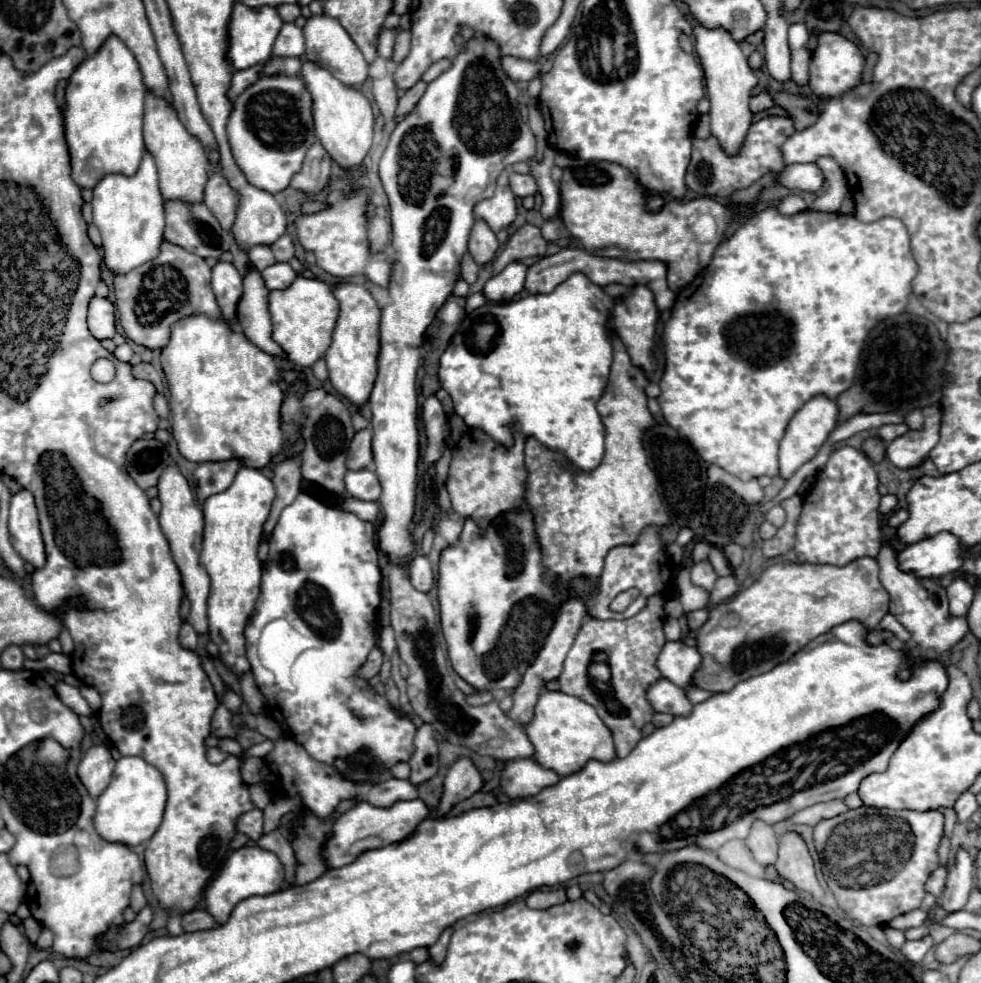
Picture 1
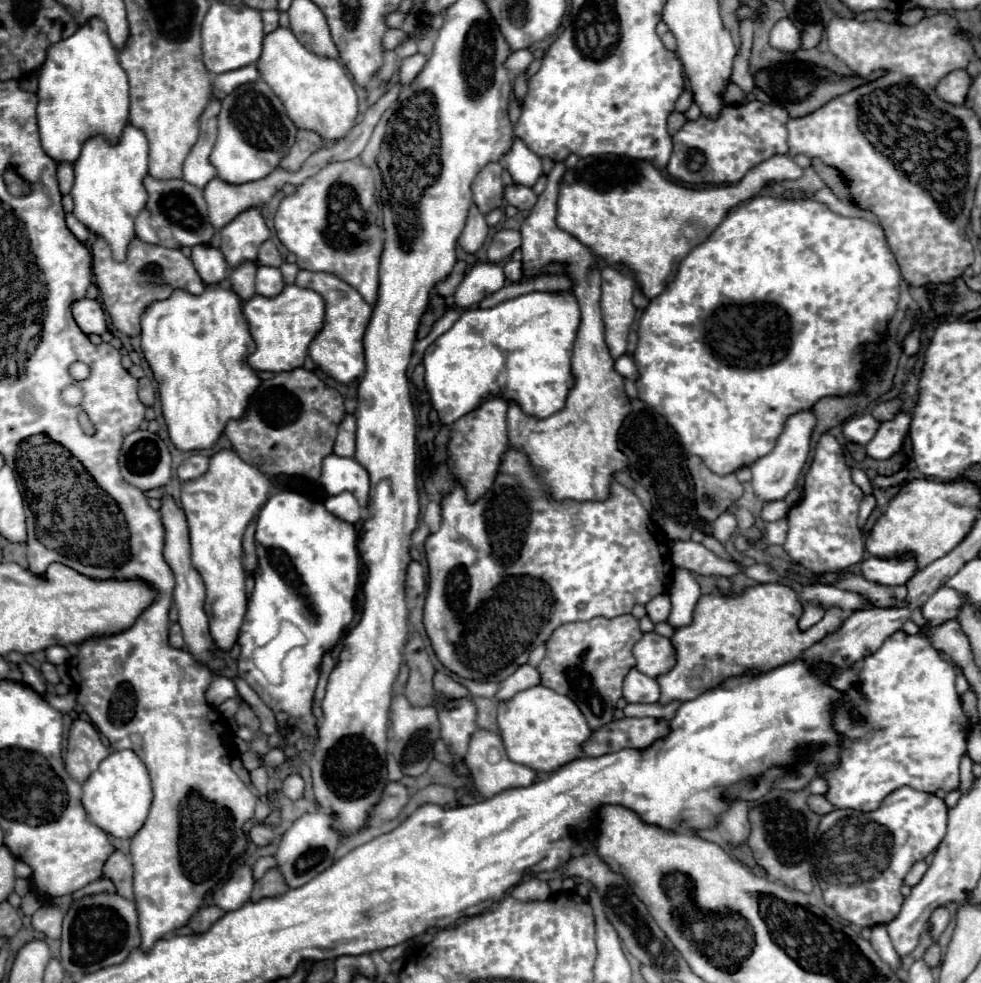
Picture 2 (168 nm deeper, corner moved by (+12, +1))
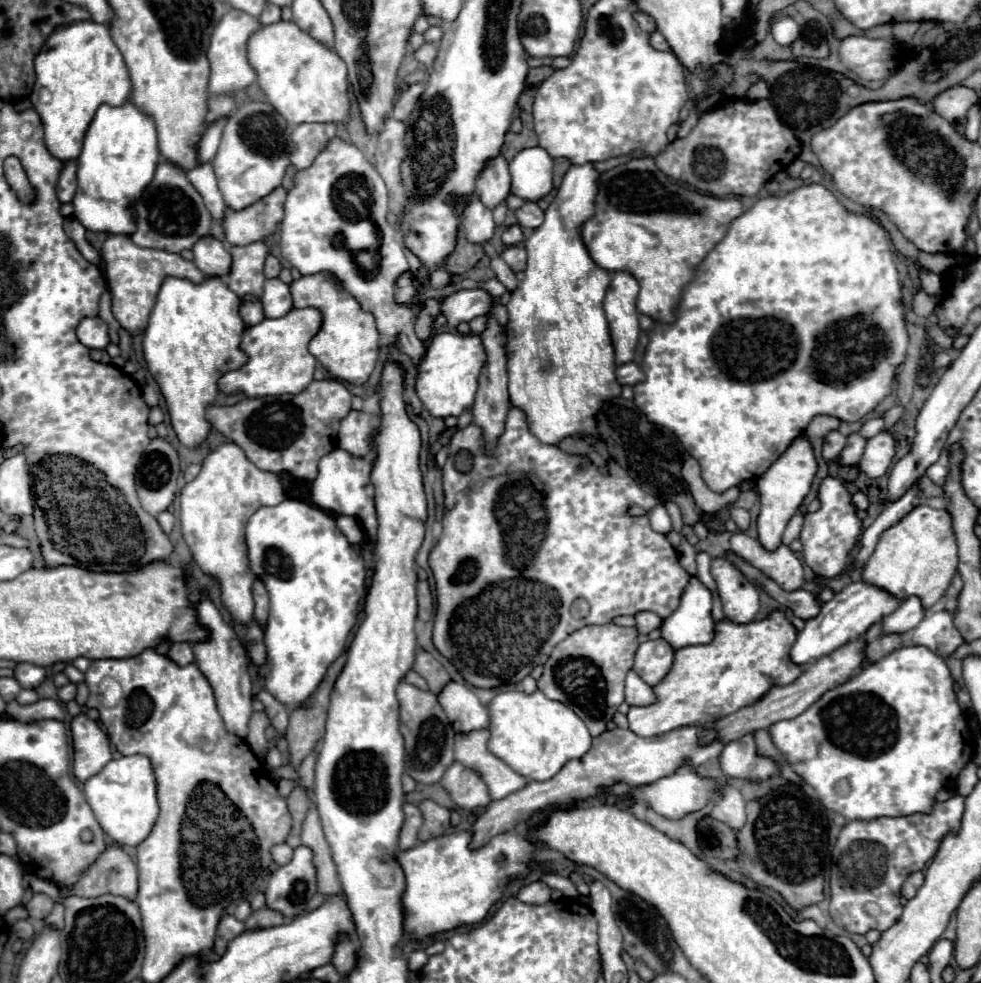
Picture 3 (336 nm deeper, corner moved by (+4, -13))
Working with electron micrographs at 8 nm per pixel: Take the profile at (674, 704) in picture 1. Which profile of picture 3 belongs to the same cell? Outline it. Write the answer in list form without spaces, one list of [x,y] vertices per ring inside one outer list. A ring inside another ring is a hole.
[[[629,670],[625,678],[625,702],[629,706],[647,706],[655,702],[653,690],[633,670]]]

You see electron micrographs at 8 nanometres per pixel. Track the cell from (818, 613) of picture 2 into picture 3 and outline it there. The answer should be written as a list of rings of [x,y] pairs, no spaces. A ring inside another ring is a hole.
[[[849,582],[841,592],[837,592],[829,602],[823,604],[817,618],[811,618],[805,622],[805,628],[797,634],[797,640],[791,648],[791,662],[797,666],[807,666],[807,664],[819,660],[821,656],[827,656],[827,654],[835,652],[837,648],[853,642],[853,640],[859,640],[871,624],[875,624],[883,616],[891,614],[899,604],[901,604],[901,600],[893,598],[891,594],[887,594],[885,590],[881,590],[877,586],[871,586],[865,582]]]

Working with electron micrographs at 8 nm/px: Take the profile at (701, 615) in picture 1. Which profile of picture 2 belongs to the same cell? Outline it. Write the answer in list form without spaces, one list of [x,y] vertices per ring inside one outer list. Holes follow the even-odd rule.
[[[661,594],[647,604],[647,614],[653,622],[667,622],[669,612],[671,612],[671,602],[667,594]]]

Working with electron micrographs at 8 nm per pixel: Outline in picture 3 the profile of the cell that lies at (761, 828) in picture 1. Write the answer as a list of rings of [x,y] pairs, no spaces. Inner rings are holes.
[[[727,784],[721,790],[721,798],[717,798],[717,802],[713,804],[711,816],[715,820],[725,822],[733,830],[741,830],[745,824],[745,800],[741,792],[735,786]]]

